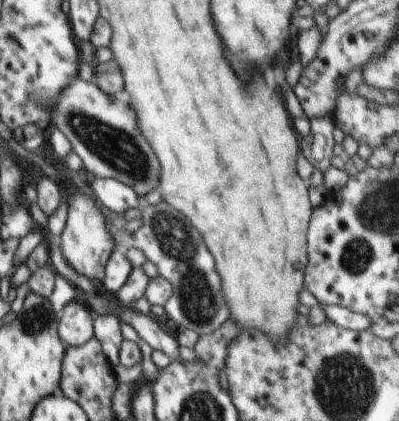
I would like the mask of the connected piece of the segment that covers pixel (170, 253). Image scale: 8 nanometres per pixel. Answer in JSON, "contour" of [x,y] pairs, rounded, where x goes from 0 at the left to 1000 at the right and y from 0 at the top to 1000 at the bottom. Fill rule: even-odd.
{"contour":[[[411,480],[358,501],[356,520],[361,532],[338,553],[308,539],[308,527],[268,527],[291,584],[313,594],[351,591],[368,618],[396,632],[401,656],[431,675],[439,703],[426,705],[409,729],[451,781],[484,784],[501,800],[506,793],[536,793],[576,755],[576,732],[556,703],[556,675],[536,613],[521,599],[501,551],[456,504]]]}

